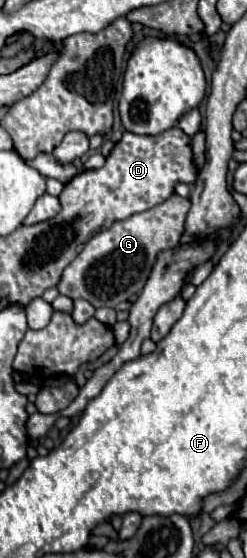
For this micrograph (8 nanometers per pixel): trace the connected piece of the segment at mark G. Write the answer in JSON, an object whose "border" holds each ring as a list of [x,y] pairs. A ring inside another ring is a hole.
{"border":[[[179,183],[175,187],[175,193],[161,205],[139,215],[131,215],[131,219],[113,223],[111,229],[97,233],[65,267],[57,285],[59,293],[71,299],[85,299],[93,307],[117,307],[133,293],[139,293],[153,267],[155,255],[159,251],[177,247],[181,241],[181,235],[185,231],[185,217],[191,207],[189,199],[183,197],[189,197],[189,191],[191,187],[187,183]]]}

